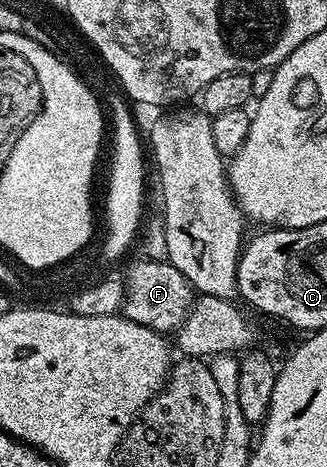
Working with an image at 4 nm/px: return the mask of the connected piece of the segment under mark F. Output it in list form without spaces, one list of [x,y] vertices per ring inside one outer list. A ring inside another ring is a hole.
[[[168,260],[144,261],[135,263],[129,270],[123,314],[135,324],[143,324],[167,336],[176,331],[183,320],[187,320],[190,310],[193,309],[195,291],[183,273]]]

